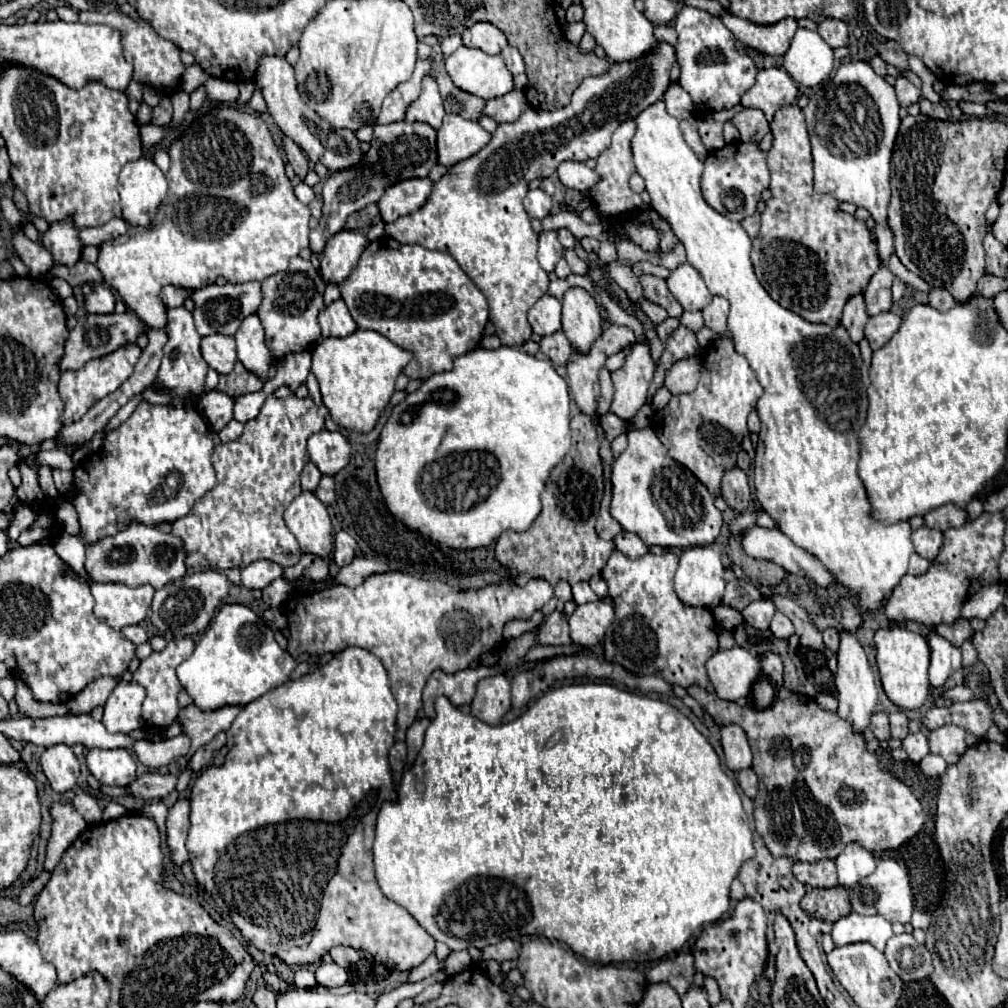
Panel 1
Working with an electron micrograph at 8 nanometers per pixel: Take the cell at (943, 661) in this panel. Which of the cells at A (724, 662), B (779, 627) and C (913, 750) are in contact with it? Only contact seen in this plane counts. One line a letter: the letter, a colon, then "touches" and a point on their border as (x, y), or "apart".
A: apart
B: apart
C: apart

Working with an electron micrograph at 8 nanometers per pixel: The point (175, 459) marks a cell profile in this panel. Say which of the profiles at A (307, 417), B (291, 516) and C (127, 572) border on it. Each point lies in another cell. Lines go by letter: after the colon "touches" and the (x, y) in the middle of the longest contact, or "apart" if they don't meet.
A: touches (207, 490)
B: apart
C: touches (120, 530)

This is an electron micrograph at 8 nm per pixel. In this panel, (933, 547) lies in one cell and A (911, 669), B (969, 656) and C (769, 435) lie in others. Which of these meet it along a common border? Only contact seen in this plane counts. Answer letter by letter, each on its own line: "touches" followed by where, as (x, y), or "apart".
A: apart
B: apart
C: touches (912, 541)

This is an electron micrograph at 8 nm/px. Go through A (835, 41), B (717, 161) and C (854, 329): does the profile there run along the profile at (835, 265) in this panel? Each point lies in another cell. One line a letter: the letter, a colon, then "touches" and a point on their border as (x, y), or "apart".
A: apart
B: touches (768, 170)
C: touches (846, 302)

